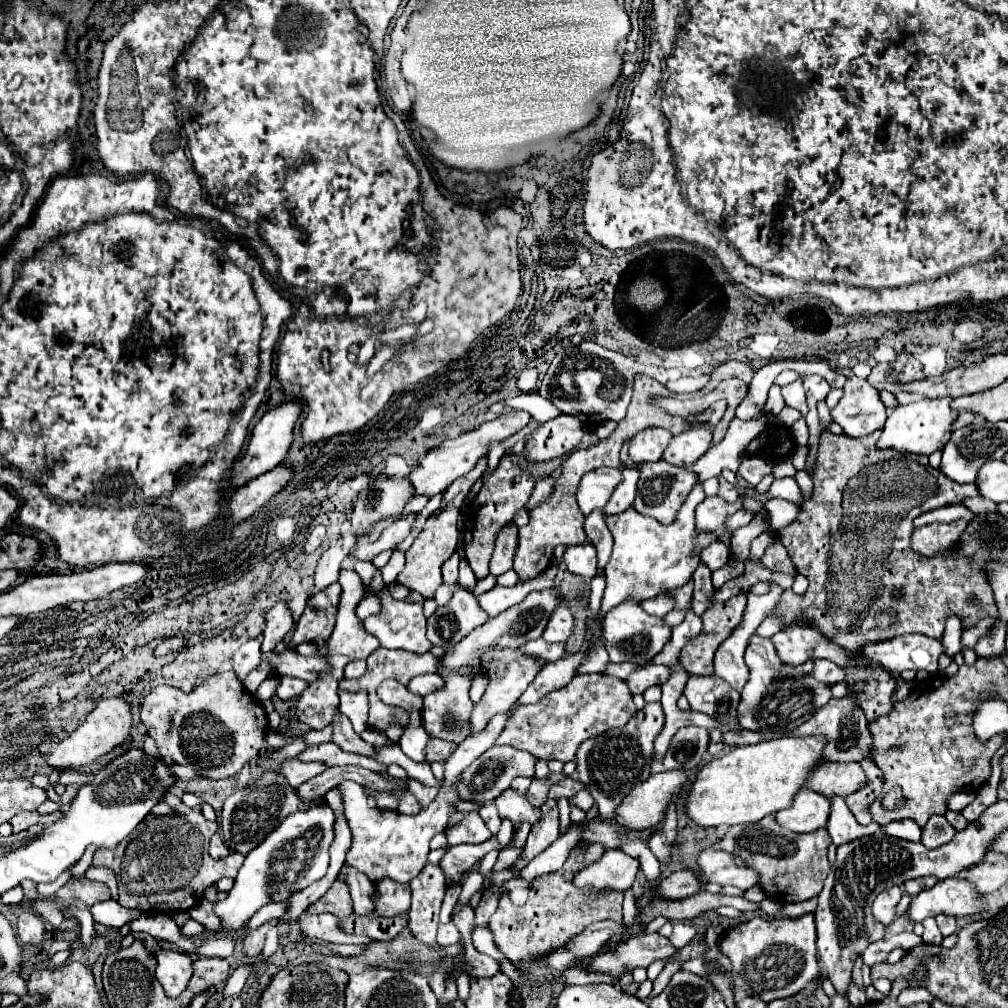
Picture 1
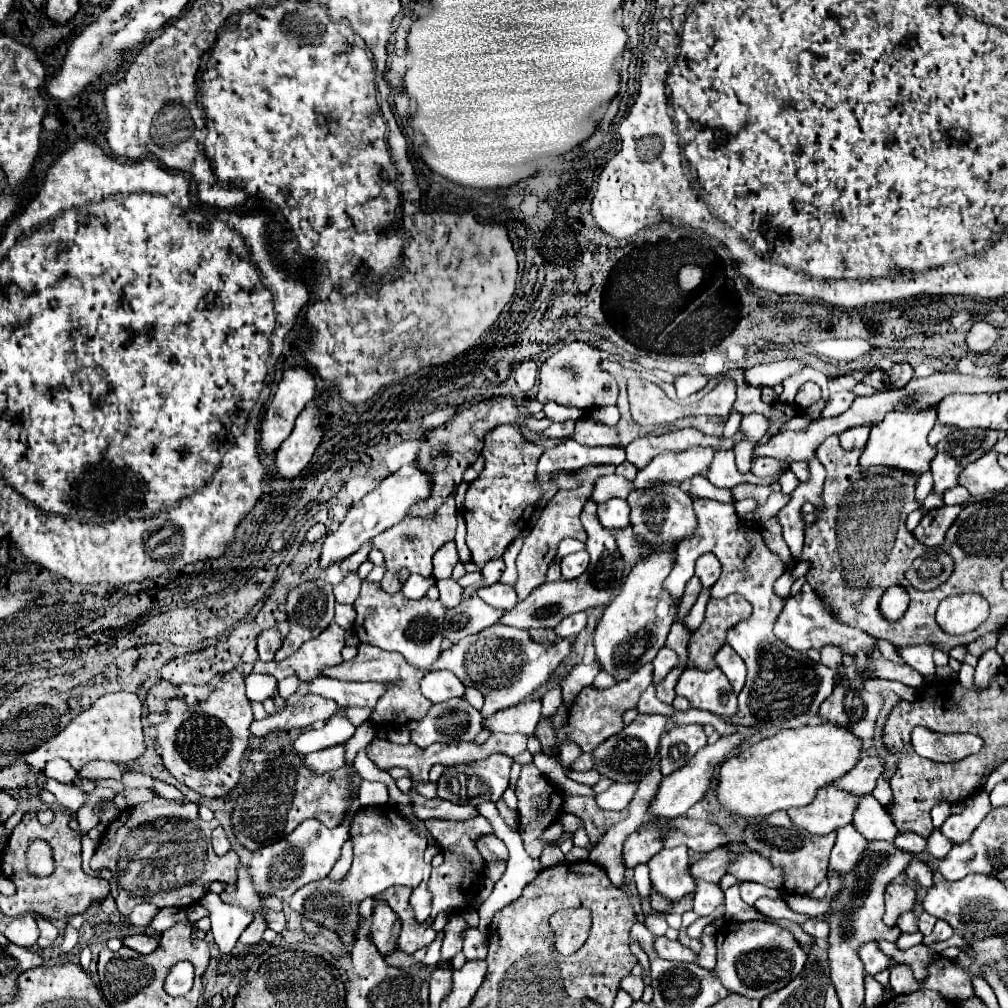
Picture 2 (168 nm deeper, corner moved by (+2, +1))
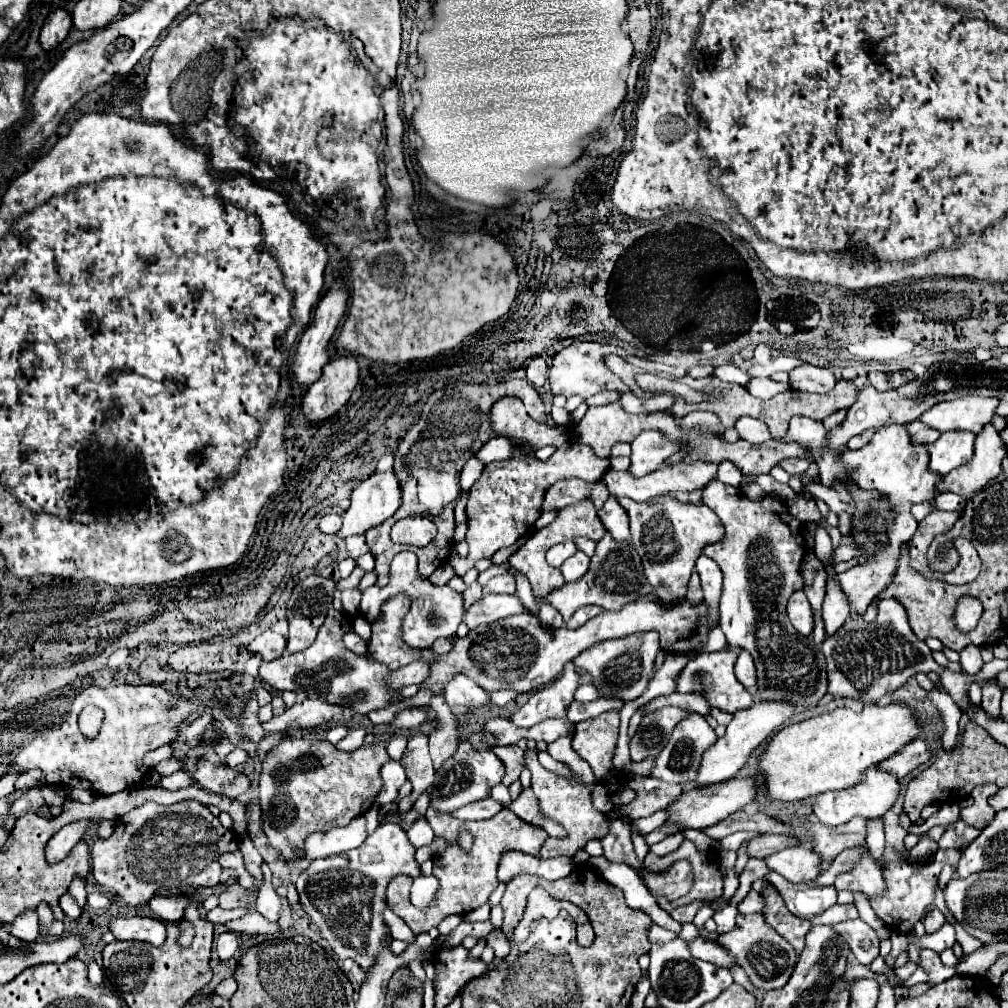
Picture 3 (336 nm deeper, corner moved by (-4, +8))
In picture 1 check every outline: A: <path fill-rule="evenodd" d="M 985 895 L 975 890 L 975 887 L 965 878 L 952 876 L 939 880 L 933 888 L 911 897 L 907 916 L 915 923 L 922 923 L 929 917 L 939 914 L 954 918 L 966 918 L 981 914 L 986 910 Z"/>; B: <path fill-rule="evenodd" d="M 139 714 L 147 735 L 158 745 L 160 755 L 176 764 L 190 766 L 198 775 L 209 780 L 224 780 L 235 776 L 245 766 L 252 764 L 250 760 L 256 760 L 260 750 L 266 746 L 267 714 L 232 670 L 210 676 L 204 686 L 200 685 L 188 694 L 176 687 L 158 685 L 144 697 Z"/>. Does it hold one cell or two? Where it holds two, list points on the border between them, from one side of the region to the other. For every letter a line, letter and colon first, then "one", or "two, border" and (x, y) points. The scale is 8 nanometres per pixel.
A: one
B: one

